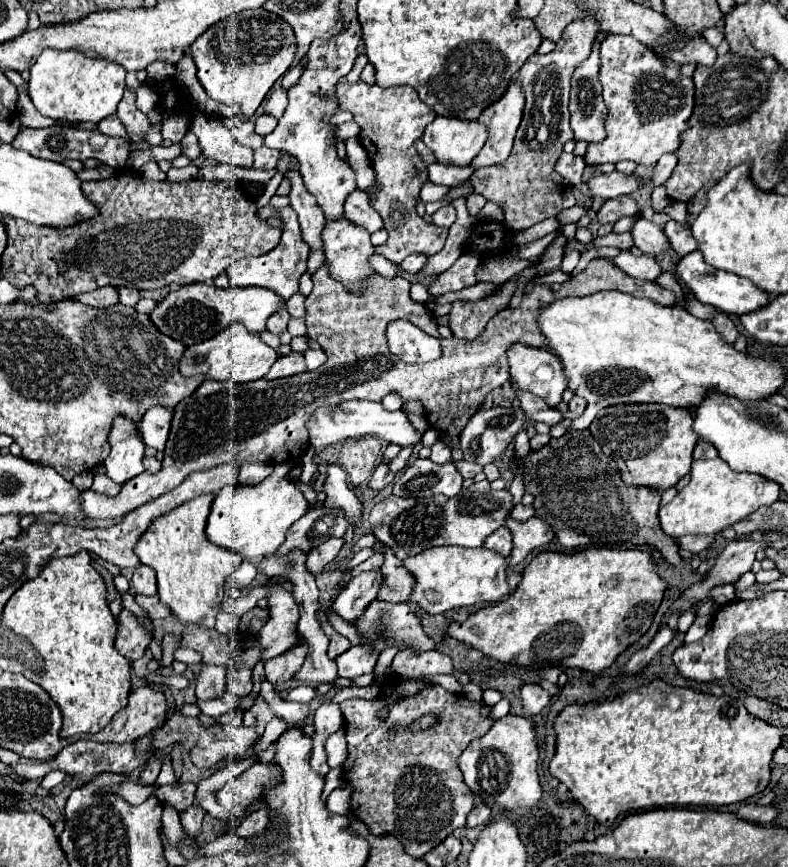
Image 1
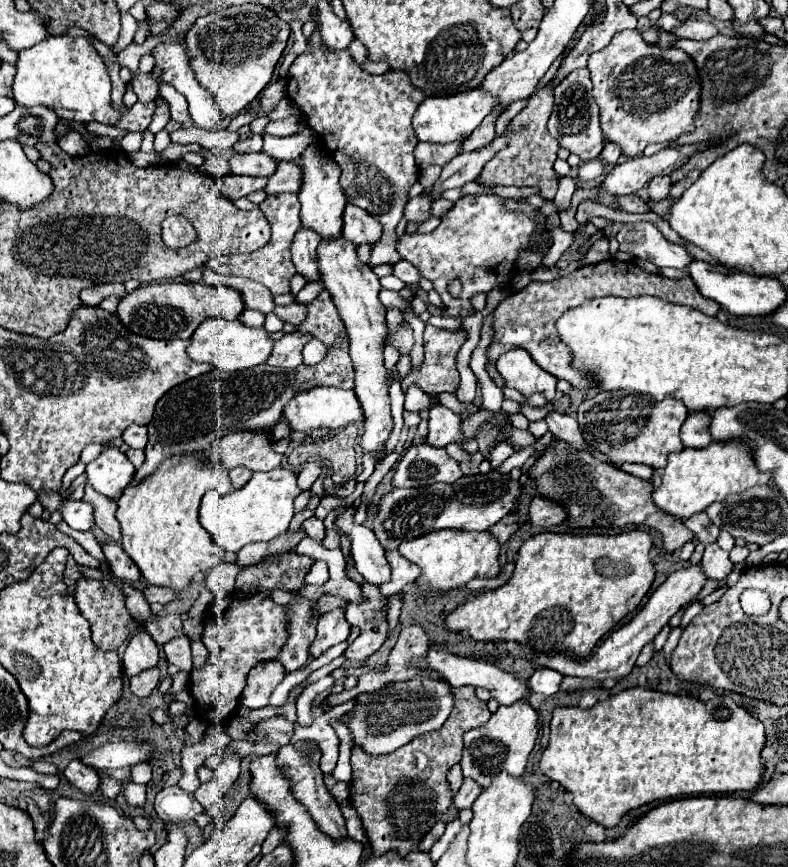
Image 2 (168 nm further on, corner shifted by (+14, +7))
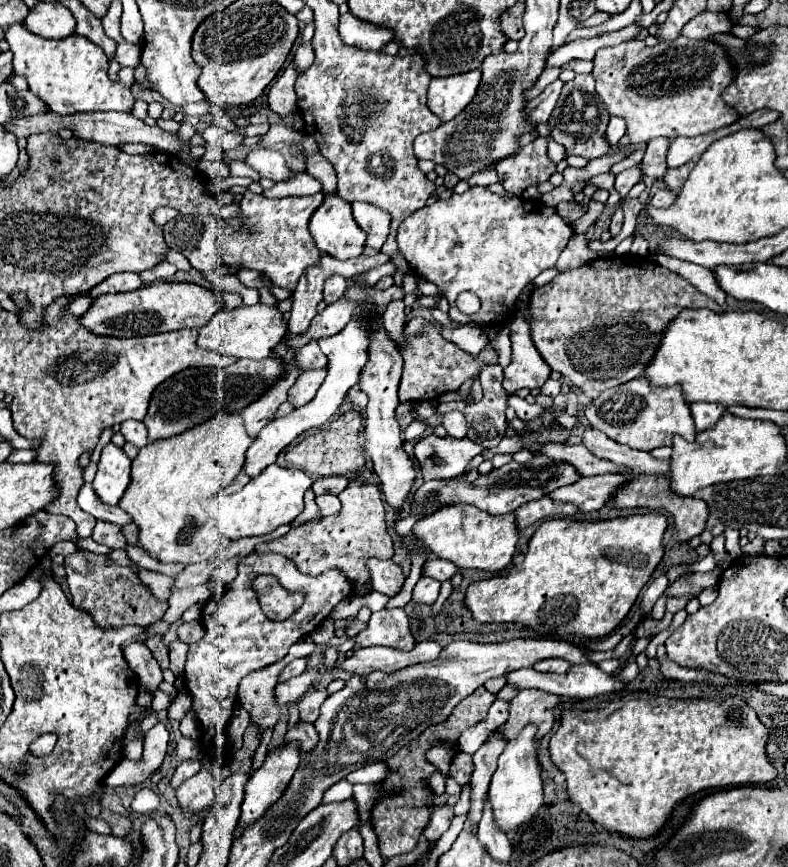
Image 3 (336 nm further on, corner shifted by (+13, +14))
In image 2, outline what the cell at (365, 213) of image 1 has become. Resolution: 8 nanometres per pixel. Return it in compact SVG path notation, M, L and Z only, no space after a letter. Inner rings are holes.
M346 204L344 214L342 214L344 226L342 226L342 236L352 240L356 246L368 242L374 244L376 240L380 240L380 222L374 220L372 216L368 216L368 212L364 212L362 208L354 206L354 204Z

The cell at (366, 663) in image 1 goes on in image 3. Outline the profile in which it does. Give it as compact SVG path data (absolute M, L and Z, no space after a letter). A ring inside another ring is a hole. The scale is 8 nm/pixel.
M383 609L373 613L369 619L369 627L361 631L355 639L361 647L383 645L403 651L411 651L415 647L409 617L403 609Z

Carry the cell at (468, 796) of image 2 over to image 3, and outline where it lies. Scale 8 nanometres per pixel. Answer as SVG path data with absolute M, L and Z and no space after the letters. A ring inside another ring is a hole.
M457 751L451 761L451 777L463 787L469 783L471 775L473 775L473 755Z

